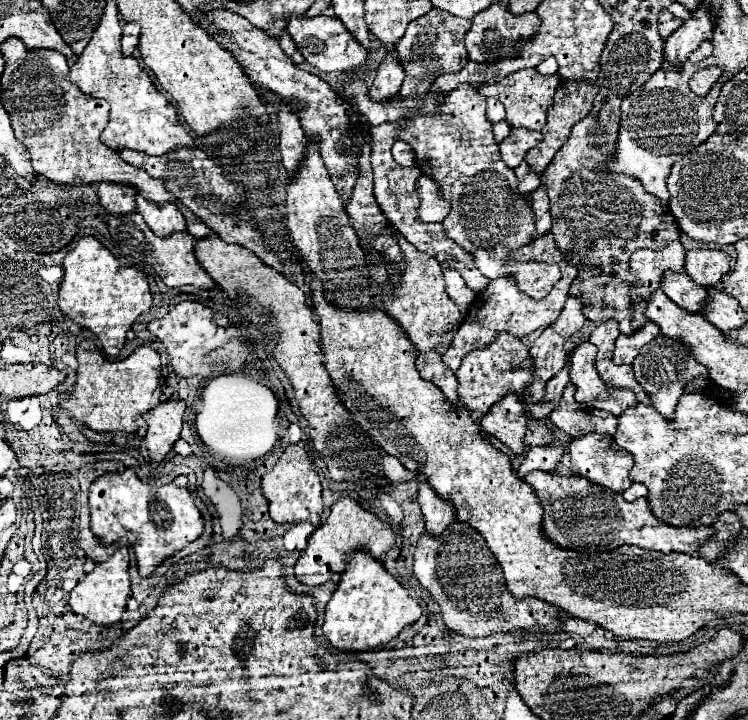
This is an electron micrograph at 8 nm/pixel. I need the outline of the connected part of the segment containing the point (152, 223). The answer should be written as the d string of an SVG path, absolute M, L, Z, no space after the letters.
M136 194L136 210L140 210L150 230L158 236L168 236L172 232L186 230L186 220L176 204L170 202L156 204L146 200L142 194Z

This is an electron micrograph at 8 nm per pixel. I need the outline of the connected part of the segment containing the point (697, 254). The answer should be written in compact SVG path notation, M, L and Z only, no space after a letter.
M700 248L700 250L688 250L686 252L686 264L684 272L700 286L718 286L720 276L728 272L730 268L730 256L724 250L712 250L712 248Z

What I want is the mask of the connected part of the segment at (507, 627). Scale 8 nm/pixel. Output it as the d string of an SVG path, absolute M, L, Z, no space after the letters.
M454 520L438 536L432 536L428 530L422 532L414 552L414 574L440 604L444 624L464 636L488 636L526 628L538 632L560 630L558 608L538 598L514 598L510 594L502 568L486 546L486 540L466 522Z

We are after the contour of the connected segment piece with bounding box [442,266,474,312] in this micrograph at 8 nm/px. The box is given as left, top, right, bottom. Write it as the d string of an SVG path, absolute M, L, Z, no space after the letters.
M442 268L444 280L446 280L446 292L448 296L460 306L460 310L468 310L468 306L474 300L474 292L470 292L470 288L464 284L464 278L460 276L460 272L456 268Z

